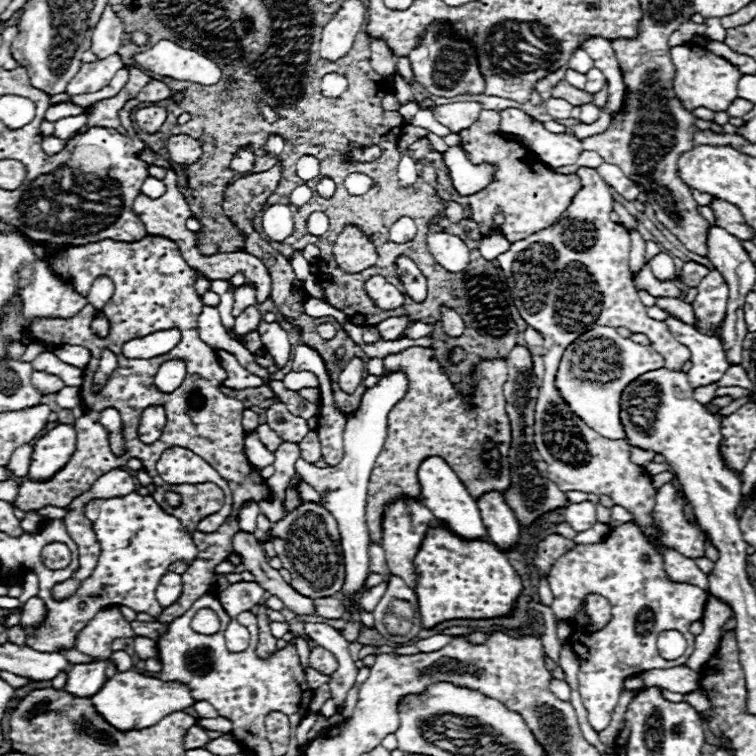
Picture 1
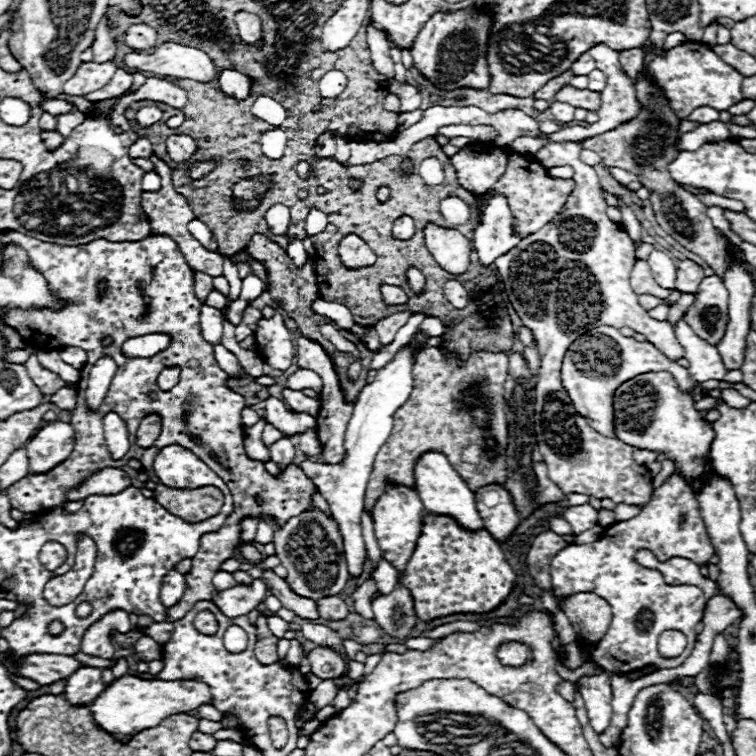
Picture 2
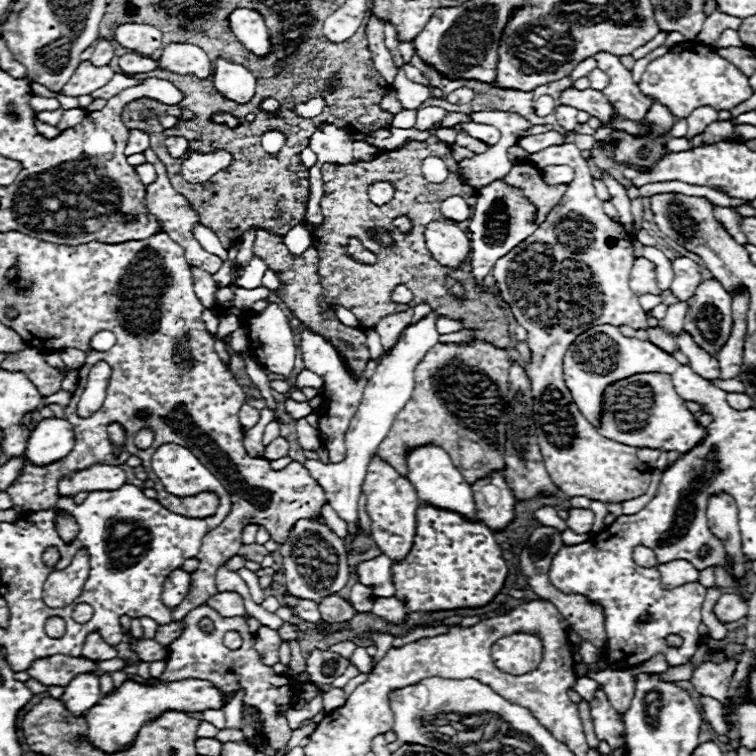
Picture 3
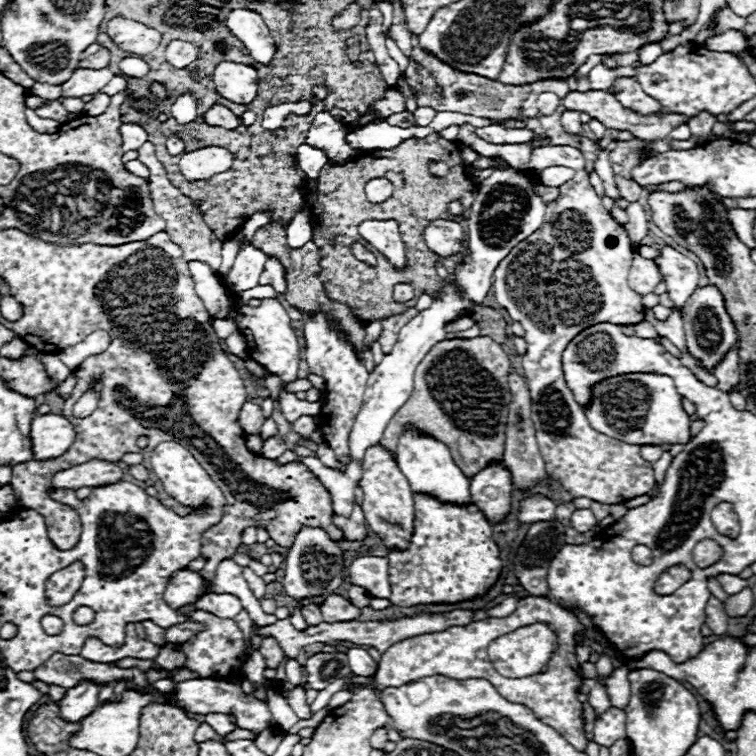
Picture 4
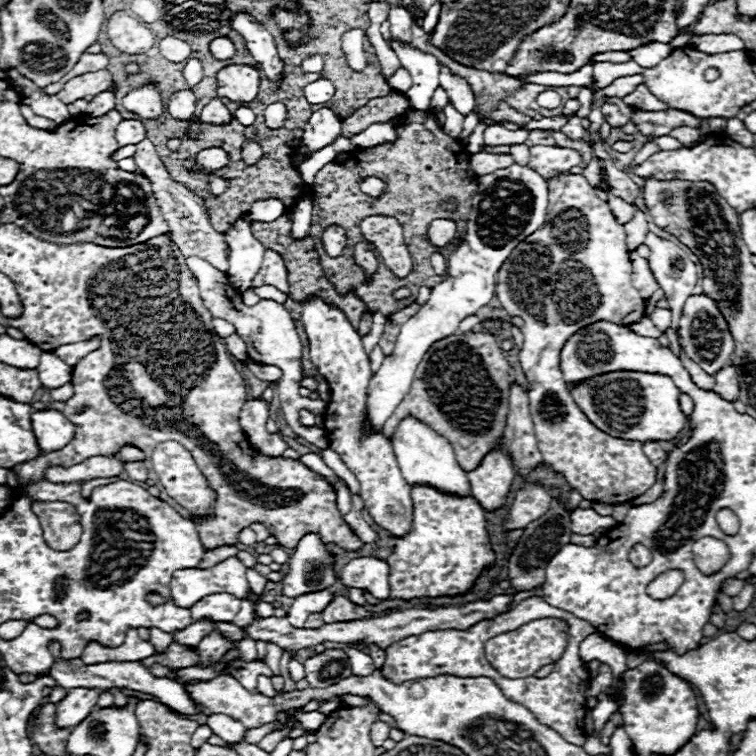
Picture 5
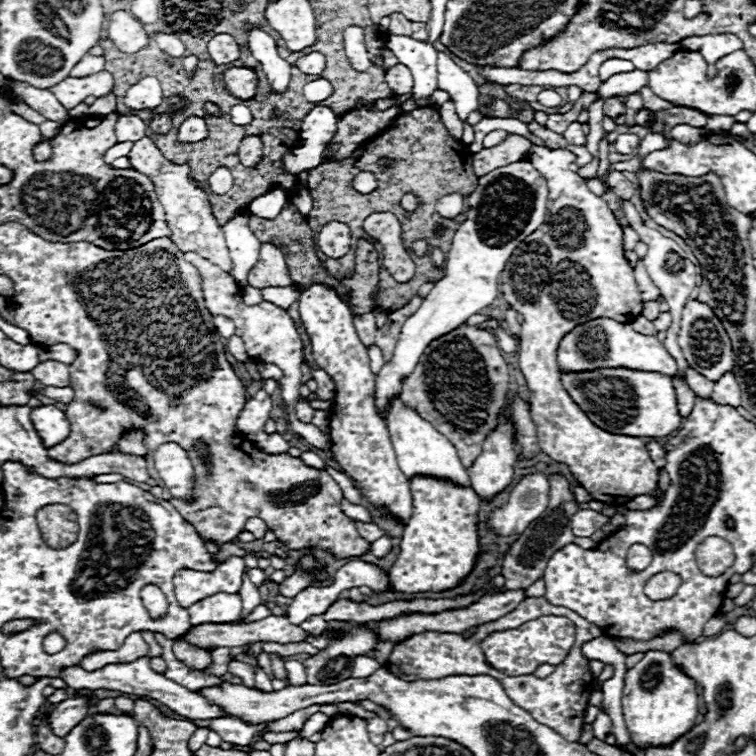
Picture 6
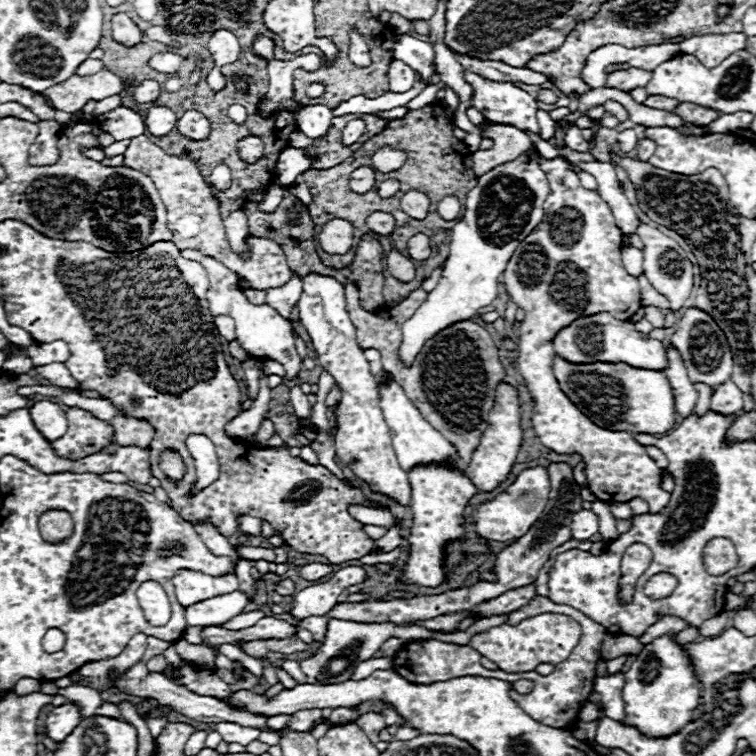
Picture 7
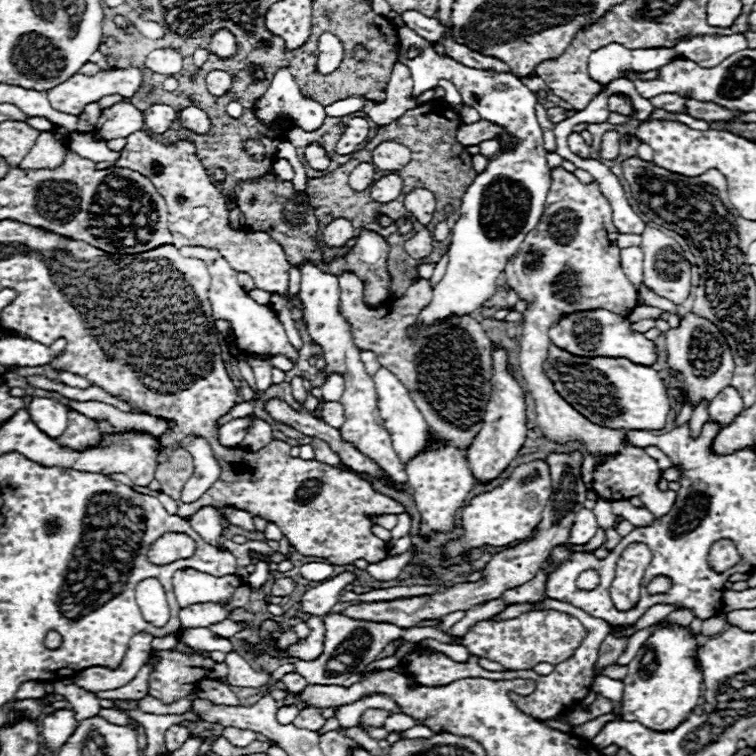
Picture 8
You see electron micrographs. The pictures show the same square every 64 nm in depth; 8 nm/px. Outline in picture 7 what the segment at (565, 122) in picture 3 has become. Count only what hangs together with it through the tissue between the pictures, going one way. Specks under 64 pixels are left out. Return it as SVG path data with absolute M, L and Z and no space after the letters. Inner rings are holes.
M576 126L566 132L566 146L576 152L588 152L588 142L582 138L582 130L578 130Z

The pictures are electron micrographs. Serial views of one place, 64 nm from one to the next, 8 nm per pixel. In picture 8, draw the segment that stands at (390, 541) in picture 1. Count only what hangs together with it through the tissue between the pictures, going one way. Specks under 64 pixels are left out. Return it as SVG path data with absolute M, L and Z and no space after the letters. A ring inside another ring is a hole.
M304 262L300 266L302 272L302 284L300 284L300 298L304 302L304 320L308 324L308 332L312 336L312 340L316 344L322 346L324 358L326 358L326 370L328 372L340 372L344 374L344 394L340 398L340 404L344 406L344 414L346 414L346 422L340 428L340 434L344 436L344 440L356 444L356 448L360 448L360 452L364 452L366 456L372 456L372 460L376 460L376 464L380 464L386 474L390 474L398 484L406 484L406 470L404 464L400 462L398 454L392 448L390 436L384 428L384 422L380 420L380 412L378 412L378 404L376 404L376 392L374 392L374 382L372 376L366 374L362 362L360 362L360 350L356 348L354 340L352 340L352 332L350 332L350 324L340 316L338 312L338 278L334 274L326 274L320 268L316 268L312 262Z

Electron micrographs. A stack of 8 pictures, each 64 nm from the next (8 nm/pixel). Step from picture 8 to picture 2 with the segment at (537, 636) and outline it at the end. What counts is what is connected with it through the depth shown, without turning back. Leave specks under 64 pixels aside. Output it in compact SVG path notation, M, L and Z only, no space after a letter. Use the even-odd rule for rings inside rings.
M504 642L498 646L496 656L504 666L524 666L532 660L532 650L522 642Z

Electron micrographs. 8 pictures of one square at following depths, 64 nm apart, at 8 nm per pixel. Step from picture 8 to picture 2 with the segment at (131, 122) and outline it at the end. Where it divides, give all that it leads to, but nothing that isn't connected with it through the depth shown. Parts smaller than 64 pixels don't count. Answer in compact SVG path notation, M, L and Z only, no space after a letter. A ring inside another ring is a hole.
M138 136L138 140L130 146L130 150L128 150L128 156L130 158L138 158L138 156L142 156L142 158L148 158L152 154L152 150L150 150L150 140L146 138L146 136Z

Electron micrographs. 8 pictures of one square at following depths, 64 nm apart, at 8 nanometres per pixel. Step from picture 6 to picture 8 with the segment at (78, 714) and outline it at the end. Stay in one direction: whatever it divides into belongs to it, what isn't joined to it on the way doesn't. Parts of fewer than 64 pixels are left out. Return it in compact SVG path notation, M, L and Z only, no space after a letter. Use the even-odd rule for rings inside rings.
M56 710L54 714L46 716L42 722L42 740L48 752L60 750L66 740L72 736L76 728L74 712L72 710Z

